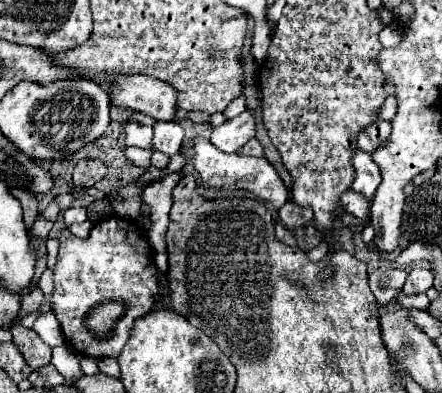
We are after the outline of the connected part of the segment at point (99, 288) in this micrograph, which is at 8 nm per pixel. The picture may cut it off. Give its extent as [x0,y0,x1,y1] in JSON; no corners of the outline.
[50,218,158,358]

